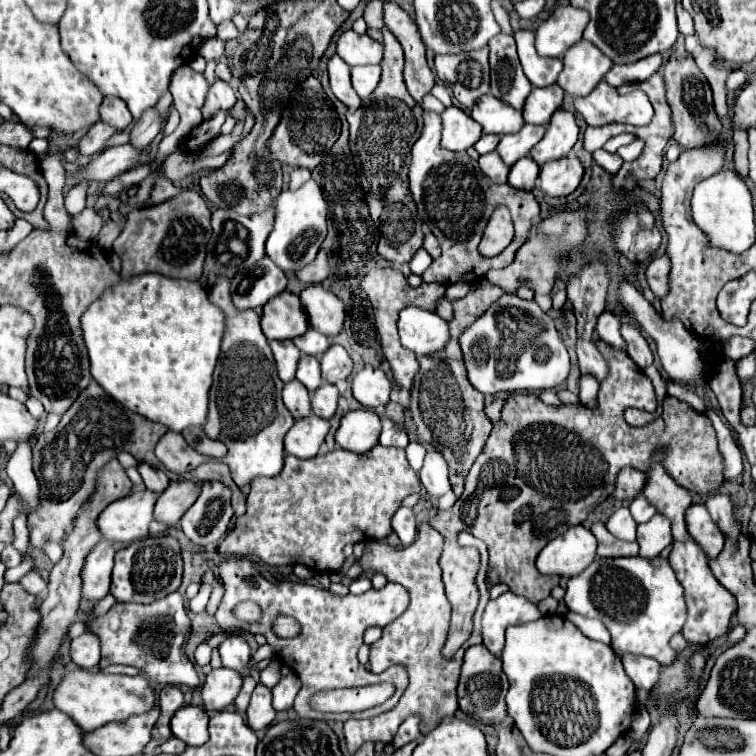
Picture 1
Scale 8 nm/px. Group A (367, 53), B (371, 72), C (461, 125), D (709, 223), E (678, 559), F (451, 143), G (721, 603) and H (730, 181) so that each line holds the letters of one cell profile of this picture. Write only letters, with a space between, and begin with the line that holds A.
A
B
C F
D H
E G

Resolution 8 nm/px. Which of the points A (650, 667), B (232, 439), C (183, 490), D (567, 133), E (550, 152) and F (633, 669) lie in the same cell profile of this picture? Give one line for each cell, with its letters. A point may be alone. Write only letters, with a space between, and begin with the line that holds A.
A F
B
C
D E

